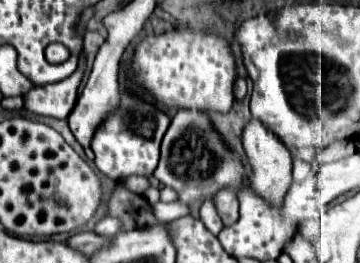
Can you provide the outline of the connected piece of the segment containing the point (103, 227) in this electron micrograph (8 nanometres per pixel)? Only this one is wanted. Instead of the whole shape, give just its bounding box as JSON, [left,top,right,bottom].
[94,216,122,238]

